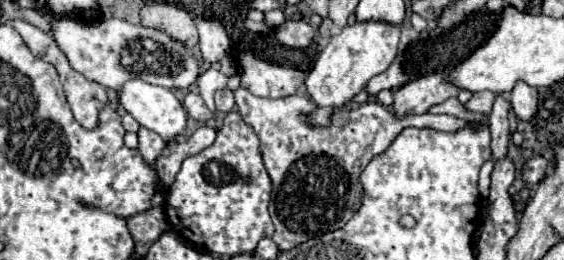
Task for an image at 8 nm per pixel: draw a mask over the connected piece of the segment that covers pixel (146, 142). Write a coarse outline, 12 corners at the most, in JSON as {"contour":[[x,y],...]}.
{"contour":[[139,128],[139,152],[153,166],[167,142],[159,134]]}

